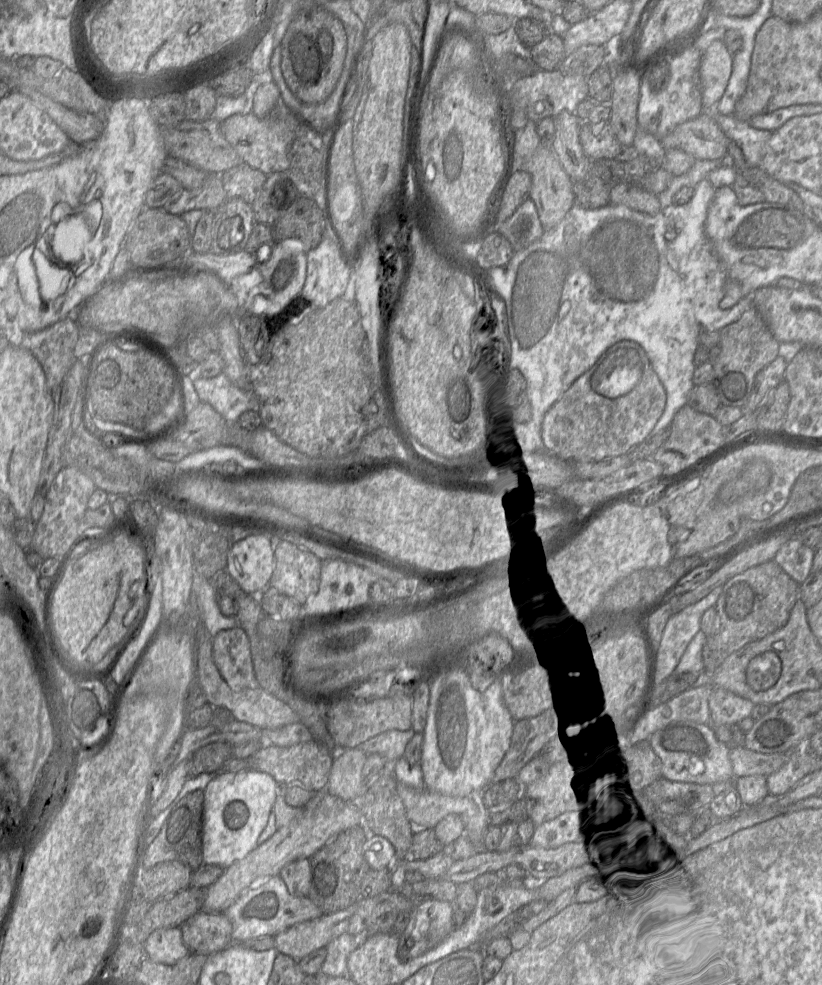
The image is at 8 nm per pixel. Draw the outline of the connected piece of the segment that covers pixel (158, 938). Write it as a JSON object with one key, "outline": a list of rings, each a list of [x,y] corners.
{"outline":[[[180,927],[154,930],[143,946],[149,960],[167,965],[175,964],[190,953],[183,942]]]}

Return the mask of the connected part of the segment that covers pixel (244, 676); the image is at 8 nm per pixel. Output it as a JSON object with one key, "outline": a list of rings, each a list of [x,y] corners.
{"outline":[[[239,625],[221,630],[212,638],[214,662],[229,686],[235,690],[258,687],[250,641]]]}

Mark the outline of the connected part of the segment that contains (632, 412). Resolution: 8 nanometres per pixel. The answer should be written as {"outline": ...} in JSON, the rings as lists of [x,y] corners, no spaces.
{"outline":[[[622,340],[604,351],[596,363],[579,376],[561,398],[546,412],[541,424],[541,438],[546,453],[566,462],[596,462],[606,458],[626,454],[630,449],[643,442],[659,420],[666,403],[666,393],[643,348],[634,341]]]}

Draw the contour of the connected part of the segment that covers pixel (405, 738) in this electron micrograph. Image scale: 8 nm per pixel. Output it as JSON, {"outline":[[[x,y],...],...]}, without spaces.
{"outline":[[[412,728],[406,731],[387,730],[357,746],[367,755],[377,753],[388,762],[394,762],[404,756],[405,747],[415,732]]]}

